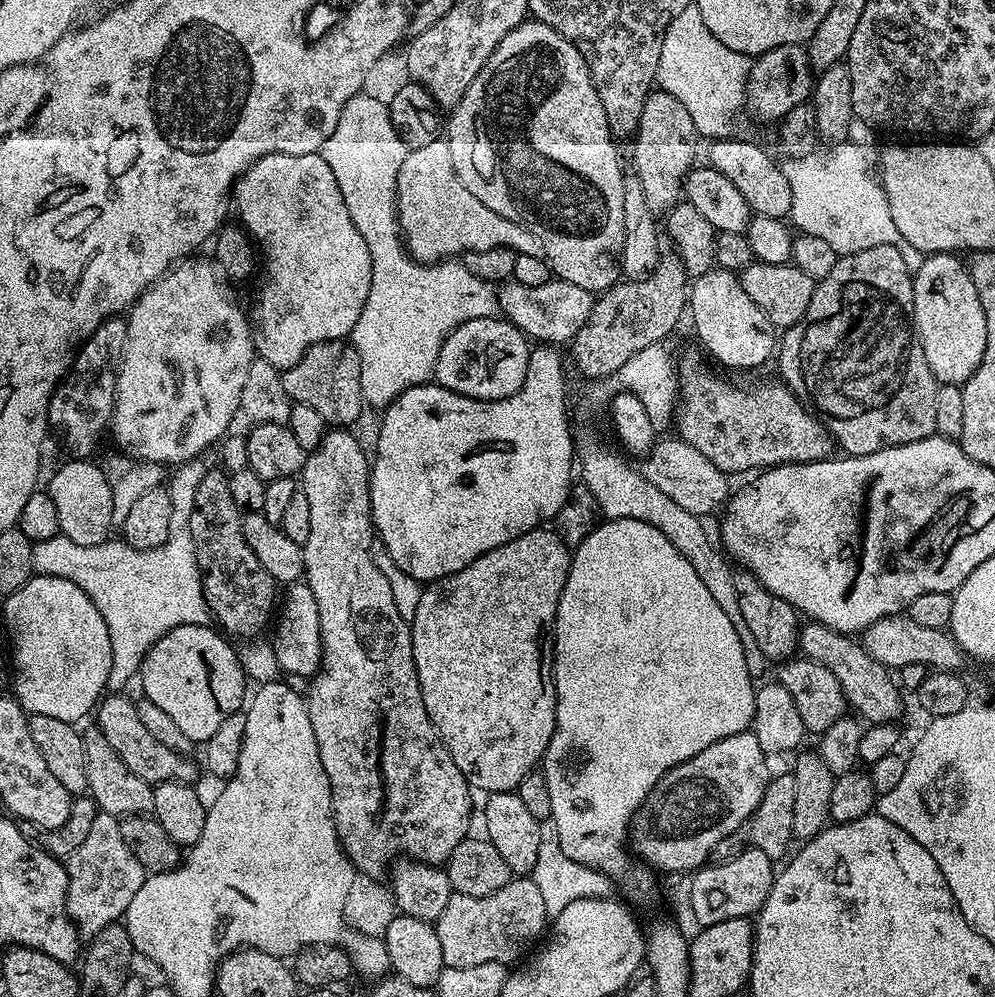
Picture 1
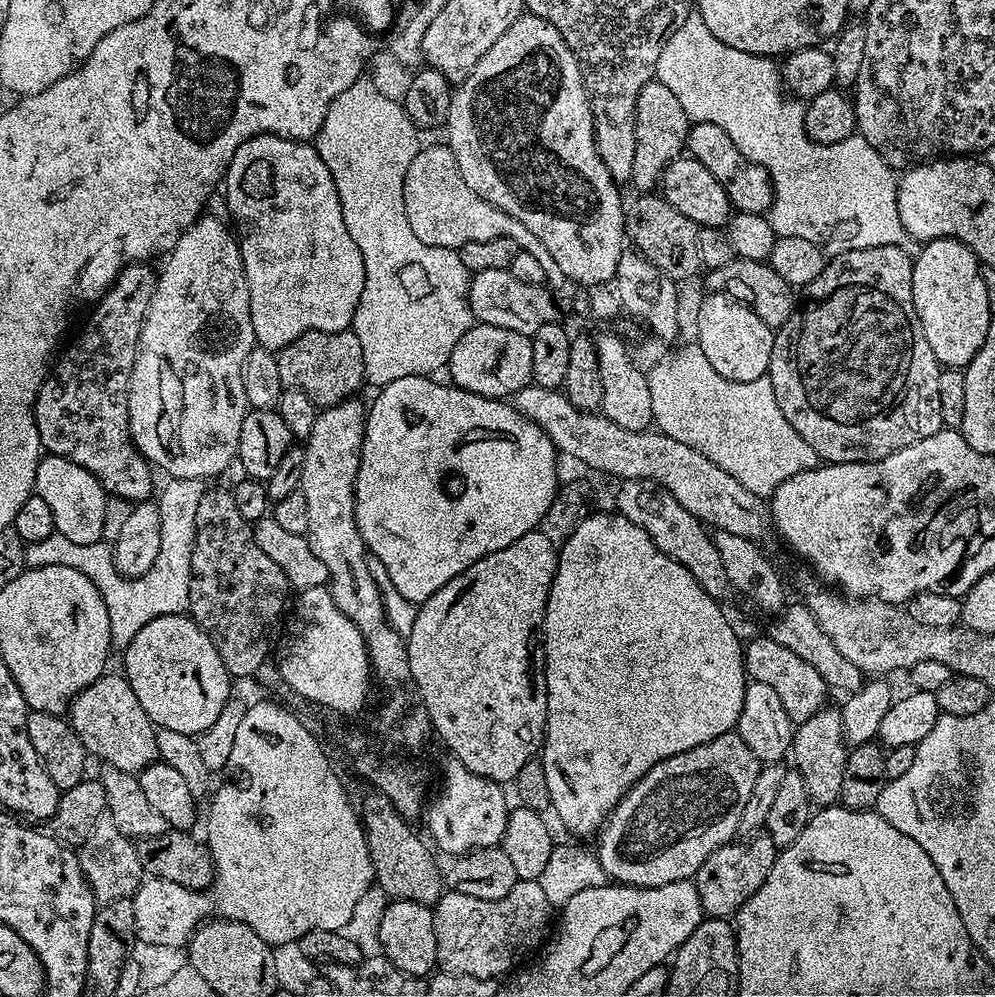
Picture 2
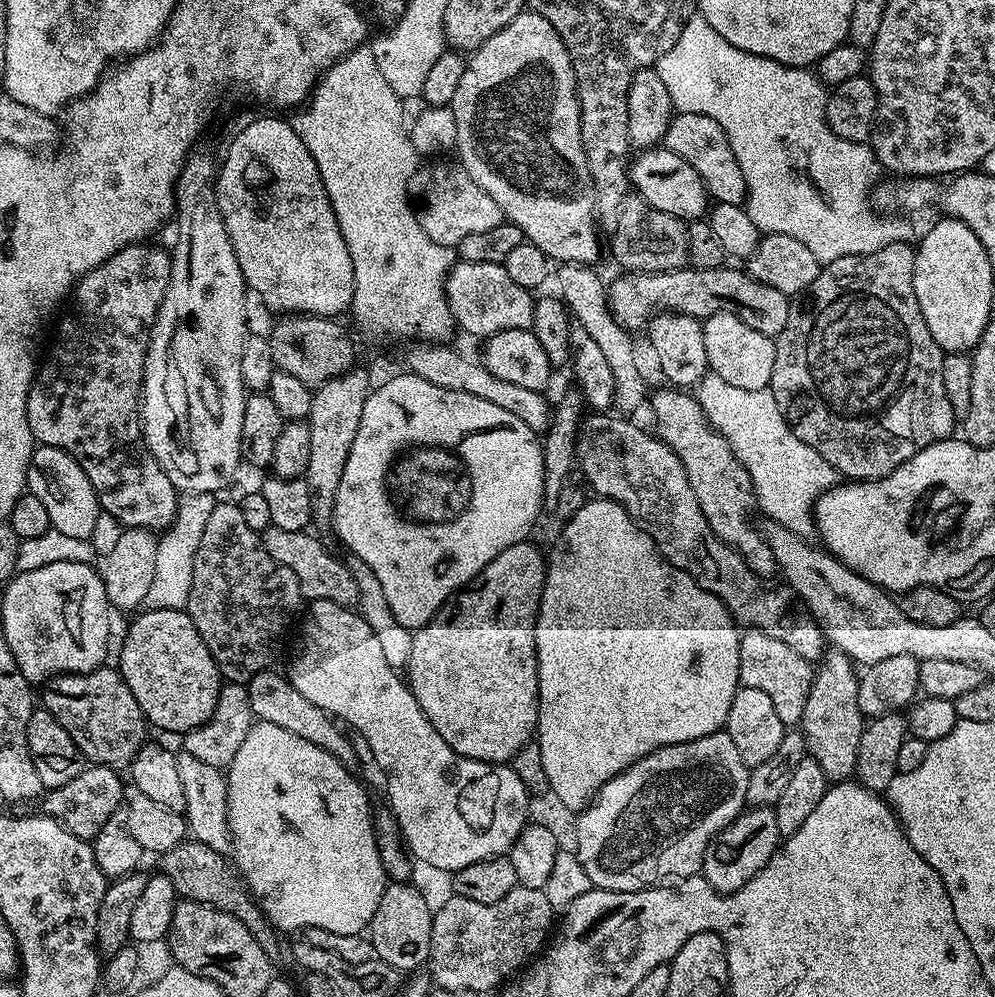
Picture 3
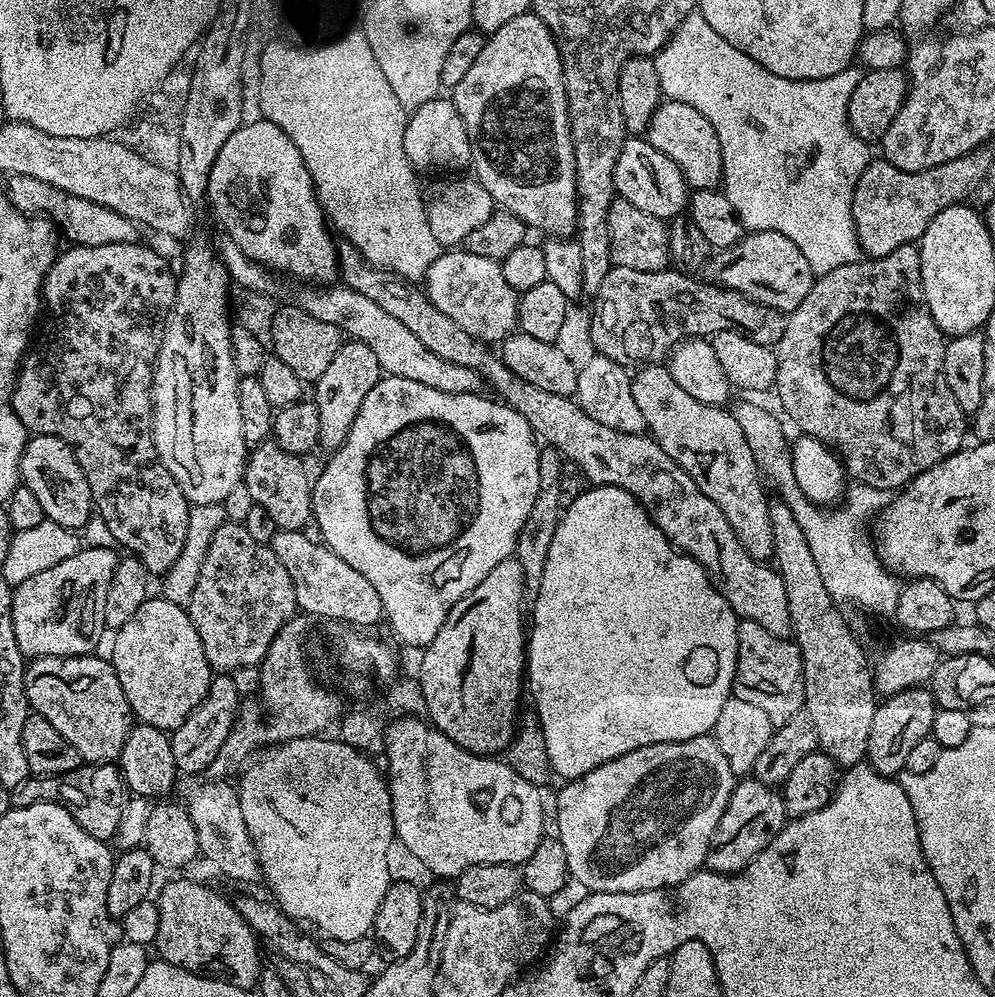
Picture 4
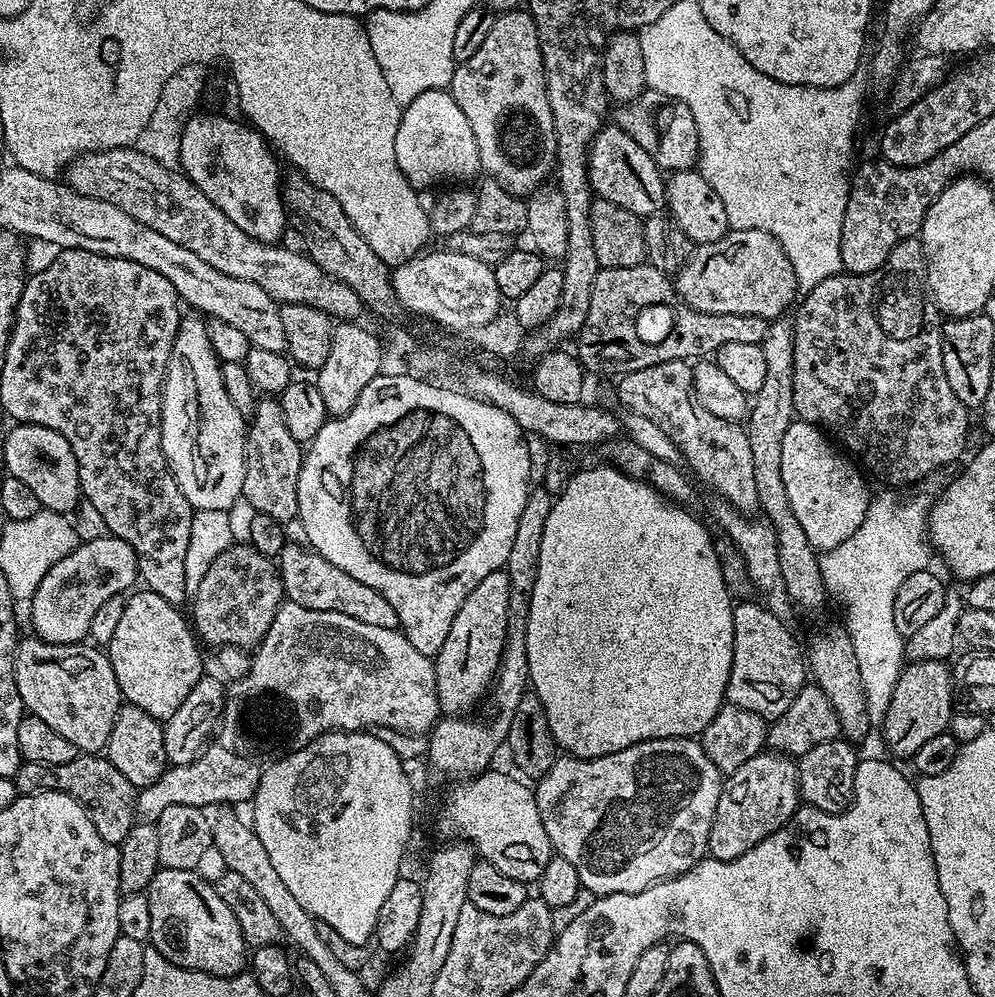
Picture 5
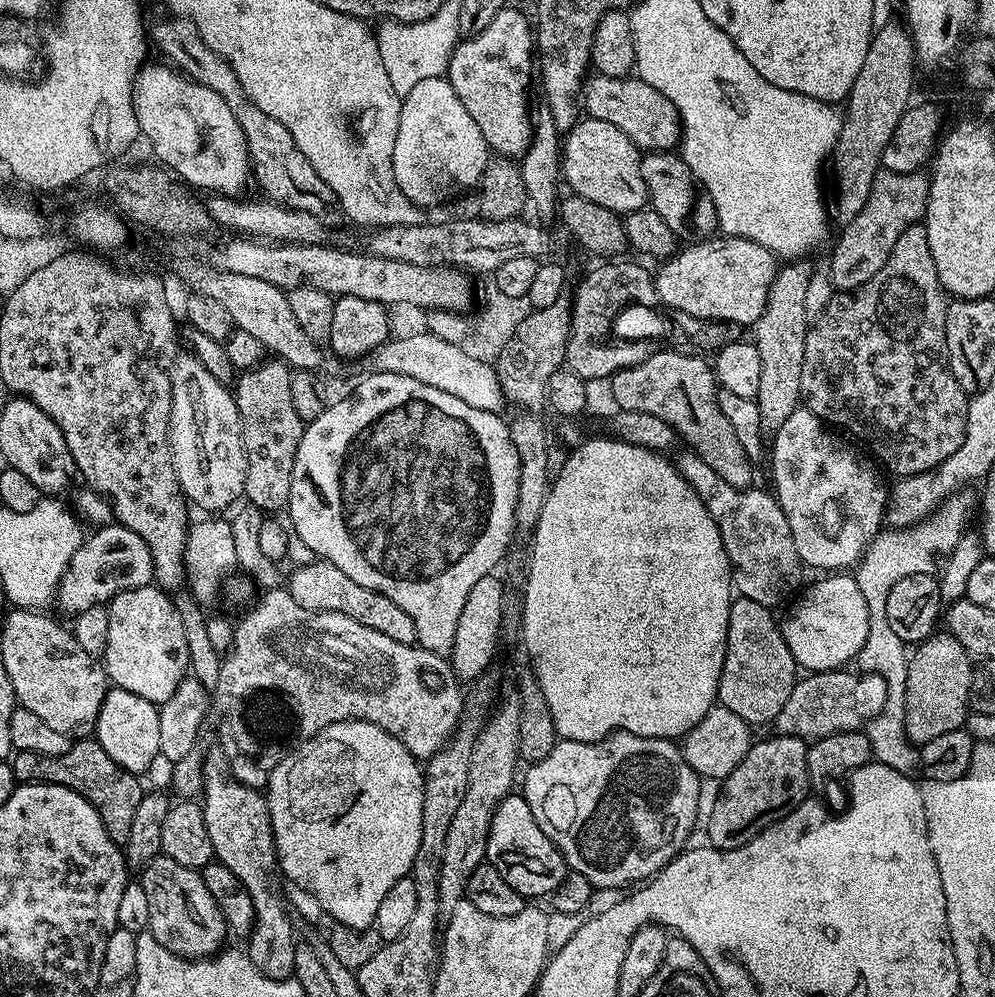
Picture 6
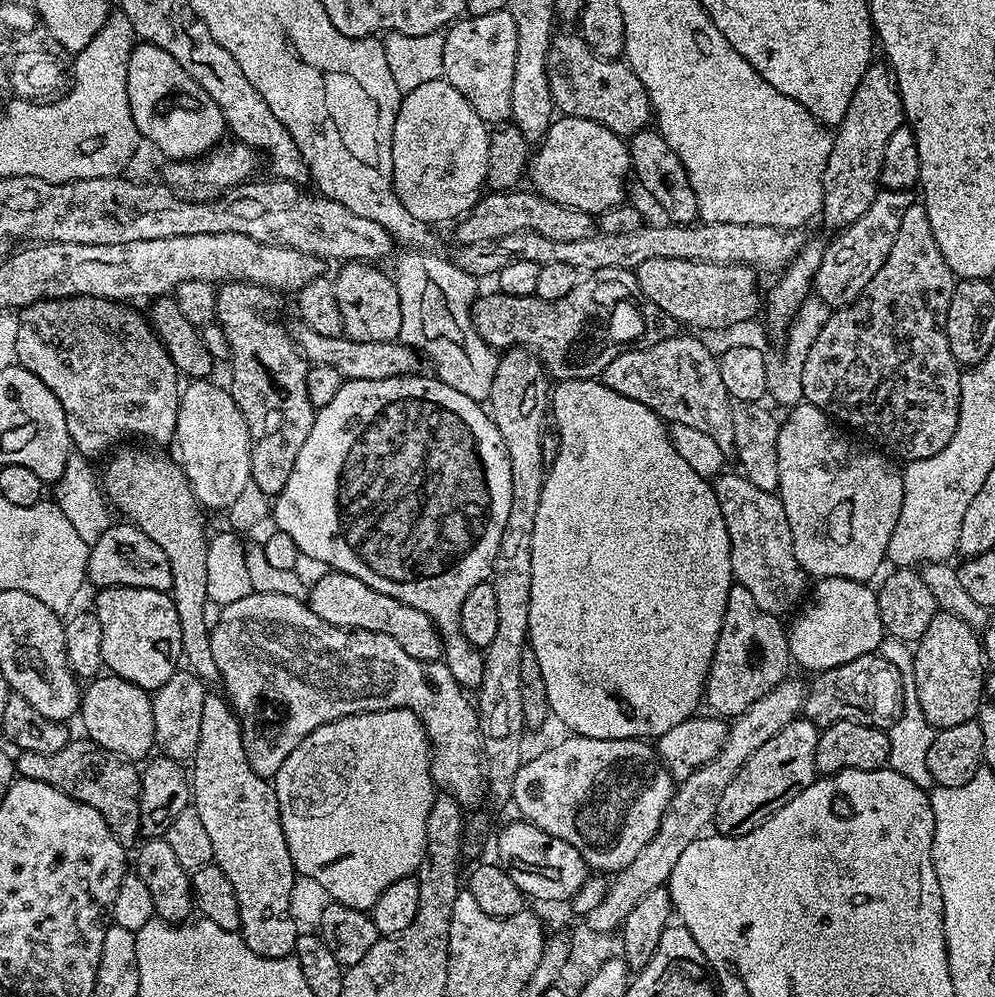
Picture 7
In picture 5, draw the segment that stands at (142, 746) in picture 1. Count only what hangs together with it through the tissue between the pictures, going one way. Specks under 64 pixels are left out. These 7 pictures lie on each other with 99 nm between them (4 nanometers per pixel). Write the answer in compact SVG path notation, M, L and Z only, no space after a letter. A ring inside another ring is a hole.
M35 634L29 635L29 640L21 639L16 645L16 685L25 709L31 715L42 718L46 726L58 730L62 738L74 742L77 753L100 754L107 749L114 722L120 714L122 697L118 678L114 678L107 655L99 647L88 642L51 644L38 639Z

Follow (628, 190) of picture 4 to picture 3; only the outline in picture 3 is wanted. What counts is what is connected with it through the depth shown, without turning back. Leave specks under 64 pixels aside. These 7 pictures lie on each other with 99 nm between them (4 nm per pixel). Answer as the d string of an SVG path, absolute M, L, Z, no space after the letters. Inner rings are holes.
M663 146L650 148L639 153L640 156L631 161L630 184L635 195L642 197L654 210L662 210L666 214L674 214L674 218L685 222L699 220L709 211L710 197L702 178L698 178L698 170L690 166L683 158L678 158L670 149Z

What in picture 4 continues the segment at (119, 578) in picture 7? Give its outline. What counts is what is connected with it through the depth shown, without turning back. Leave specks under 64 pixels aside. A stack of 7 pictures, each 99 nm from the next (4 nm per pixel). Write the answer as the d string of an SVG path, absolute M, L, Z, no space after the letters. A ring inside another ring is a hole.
M81 547L62 562L26 578L12 590L12 621L18 650L26 658L38 656L90 656L97 651L110 578L117 553L111 548Z

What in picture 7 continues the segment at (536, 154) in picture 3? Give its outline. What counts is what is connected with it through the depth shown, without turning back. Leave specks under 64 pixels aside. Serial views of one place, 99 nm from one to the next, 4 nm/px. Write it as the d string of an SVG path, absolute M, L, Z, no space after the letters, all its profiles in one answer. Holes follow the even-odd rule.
M507 8L494 14L465 15L443 33L443 79L447 80L466 102L489 125L496 126L509 119L510 86L514 86L514 54L518 54L518 29Z

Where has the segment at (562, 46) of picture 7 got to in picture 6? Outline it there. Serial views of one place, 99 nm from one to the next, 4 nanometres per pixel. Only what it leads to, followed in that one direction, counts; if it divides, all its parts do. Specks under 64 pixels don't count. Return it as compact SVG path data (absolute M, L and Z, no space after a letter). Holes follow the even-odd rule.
M589 75L582 89L582 108L591 119L618 126L618 130L645 153L671 152L681 143L680 115L674 102L642 79Z

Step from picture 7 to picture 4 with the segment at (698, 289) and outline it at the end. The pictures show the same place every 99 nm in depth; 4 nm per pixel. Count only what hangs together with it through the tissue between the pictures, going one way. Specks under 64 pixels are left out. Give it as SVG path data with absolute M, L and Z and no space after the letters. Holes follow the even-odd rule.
M774 230L748 232L734 246L713 251L708 258L707 272L707 279L711 283L734 290L754 302L785 314L802 306L802 298L810 294L814 283L814 273L802 250L798 250L798 246L794 246L786 234Z

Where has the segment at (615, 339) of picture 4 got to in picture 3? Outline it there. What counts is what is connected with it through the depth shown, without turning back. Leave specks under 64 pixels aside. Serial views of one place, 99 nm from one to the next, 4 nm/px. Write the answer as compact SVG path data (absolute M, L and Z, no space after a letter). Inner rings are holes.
M685 266L673 272L629 272L625 271L616 281L607 285L608 308L618 323L629 330L643 329L649 323L652 314L676 313L681 316L703 318L713 316L715 312L737 304L738 314L746 326L754 326L762 334L770 337L779 336L786 326L790 311L790 298L772 286L766 286L748 275L743 267L711 268L702 270ZM740 307L740 308L739 308ZM649 308L649 313L644 313Z

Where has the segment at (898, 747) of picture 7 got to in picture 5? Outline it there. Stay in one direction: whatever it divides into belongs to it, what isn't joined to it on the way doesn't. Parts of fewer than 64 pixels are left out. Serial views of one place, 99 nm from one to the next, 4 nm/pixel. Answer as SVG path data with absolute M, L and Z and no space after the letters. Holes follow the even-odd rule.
M939 471L924 477L915 485L913 496L904 497L900 490L884 490L888 492L873 495L862 526L858 526L842 546L820 556L824 587L844 603L844 612L848 615L846 631L858 658L868 723L872 726L883 725L890 700L894 698L894 686L906 663L906 637L898 634L898 626L894 626L894 598L898 595L898 586L902 586L910 574L929 567L928 513L946 487L944 475Z

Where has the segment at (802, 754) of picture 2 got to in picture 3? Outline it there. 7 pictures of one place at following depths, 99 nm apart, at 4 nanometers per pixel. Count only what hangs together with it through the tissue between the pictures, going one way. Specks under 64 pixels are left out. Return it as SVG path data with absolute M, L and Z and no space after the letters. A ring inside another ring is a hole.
M839 650L825 651L812 678L806 710L802 710L798 728L804 733L808 756L822 766L832 782L851 781L856 771L858 742L862 742L866 723L858 706L859 685L858 668L850 657Z

